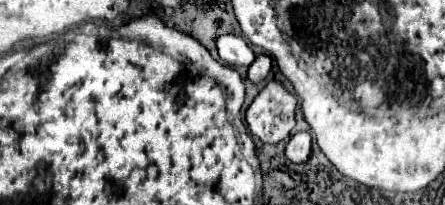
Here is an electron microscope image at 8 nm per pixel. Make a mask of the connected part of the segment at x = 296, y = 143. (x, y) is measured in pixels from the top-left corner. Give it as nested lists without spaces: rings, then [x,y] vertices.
[[[296,132],[286,146],[288,160],[306,162],[310,156],[310,140],[312,140],[312,136],[308,132]]]

